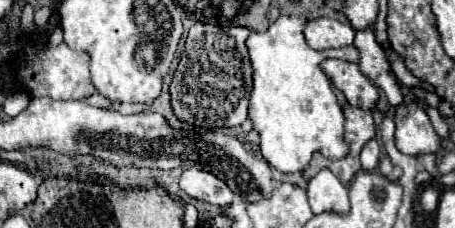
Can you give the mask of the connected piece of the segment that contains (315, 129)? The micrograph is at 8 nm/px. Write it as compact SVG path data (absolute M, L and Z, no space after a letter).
M279 16L267 32L251 34L247 38L247 50L249 60L253 66L253 92L249 98L249 118L253 122L253 128L261 136L261 154L263 158L281 172L303 172L309 166L309 160L313 152L323 152L327 158L339 160L347 156L349 148L343 140L343 124L345 116L337 102L337 96L331 88L331 80L321 70L321 62L327 58L344 59L349 62L359 62L359 51L357 49L327 49L313 50L303 38L303 18L293 16Z

